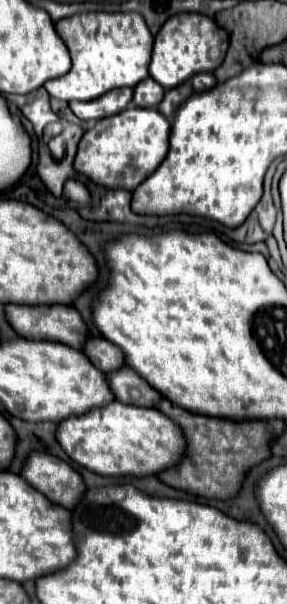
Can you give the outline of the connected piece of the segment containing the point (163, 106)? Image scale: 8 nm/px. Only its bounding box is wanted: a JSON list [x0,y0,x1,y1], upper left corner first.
[159,82,193,120]

